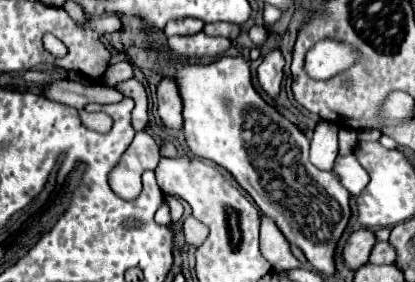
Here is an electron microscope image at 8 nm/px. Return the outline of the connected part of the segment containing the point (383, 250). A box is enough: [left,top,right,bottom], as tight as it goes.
[370,242,396,264]

